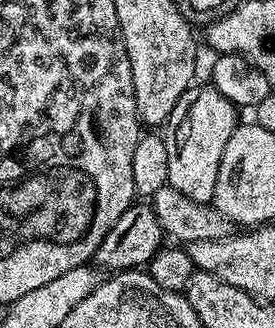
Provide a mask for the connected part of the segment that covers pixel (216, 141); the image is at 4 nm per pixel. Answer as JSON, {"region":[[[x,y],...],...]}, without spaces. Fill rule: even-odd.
{"region":[[[210,84],[192,85],[181,100],[177,100],[177,108],[168,116],[166,129],[175,130],[175,134],[166,135],[169,148],[169,176],[167,185],[177,188],[181,196],[189,196],[189,200],[214,203],[217,172],[221,168],[221,156],[225,156],[225,144],[229,144],[229,136],[241,124],[240,111],[217,88]]]}

